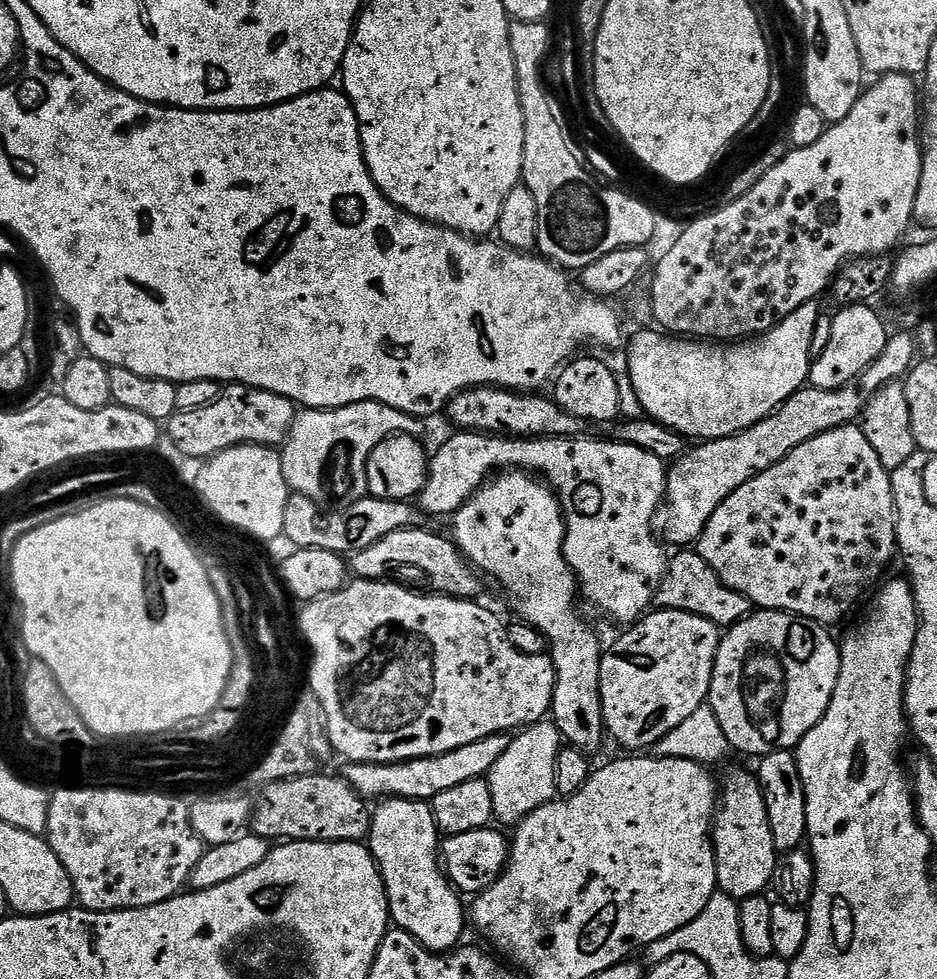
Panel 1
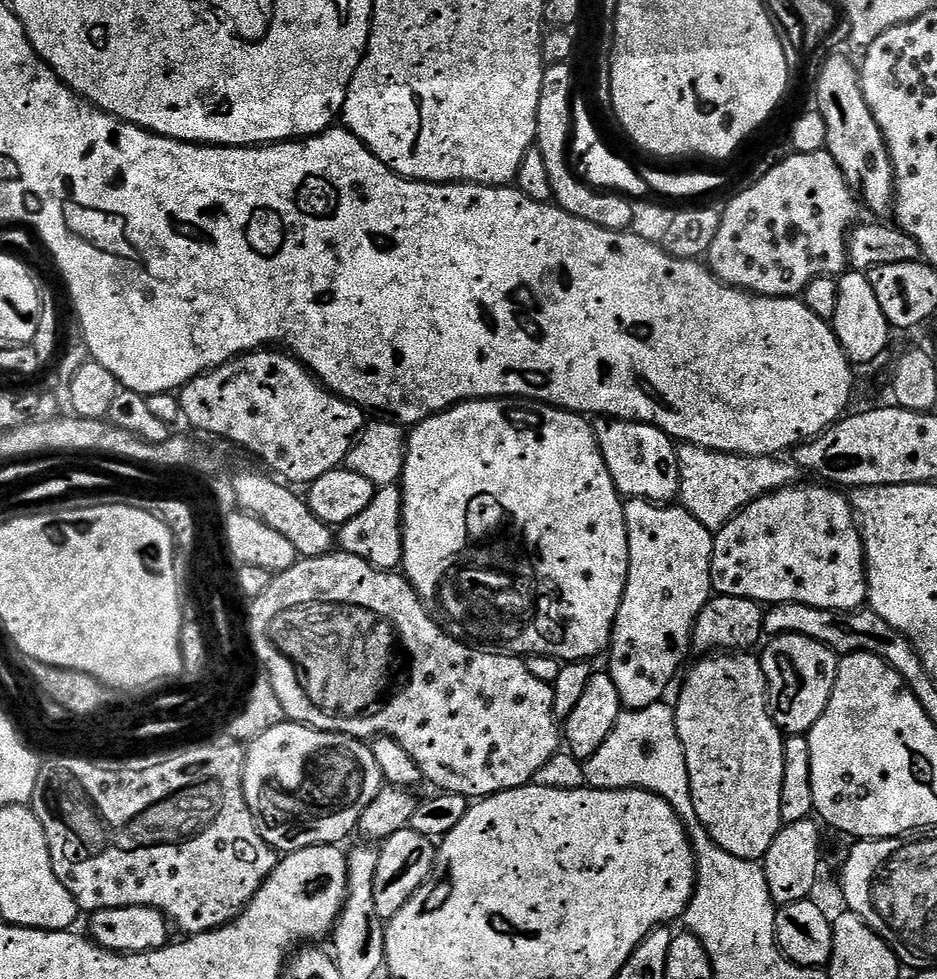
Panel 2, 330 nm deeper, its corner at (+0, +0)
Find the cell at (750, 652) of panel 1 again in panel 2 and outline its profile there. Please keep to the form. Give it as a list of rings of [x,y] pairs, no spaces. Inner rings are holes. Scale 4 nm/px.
[[[774,636],[767,642],[759,658],[768,683],[768,710],[785,733],[807,734],[830,702],[836,681],[837,653],[805,636]]]

